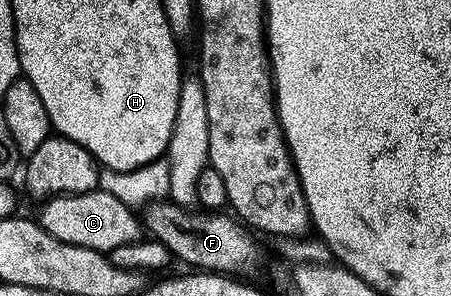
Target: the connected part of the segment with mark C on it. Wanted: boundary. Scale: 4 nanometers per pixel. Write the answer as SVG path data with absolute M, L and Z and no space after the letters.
M99 188L90 193L49 197L42 202L41 207L43 210L37 214L41 228L49 231L49 235L77 247L89 247L93 251L109 255L117 247L125 247L125 243L133 243L141 237L141 221L136 210Z

